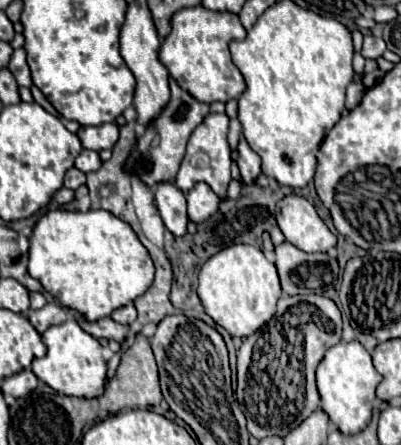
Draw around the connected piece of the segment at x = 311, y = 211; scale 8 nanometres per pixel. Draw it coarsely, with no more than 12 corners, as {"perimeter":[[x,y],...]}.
{"perimeter":[[303,196],[277,204],[285,240],[327,252],[337,238]]}

